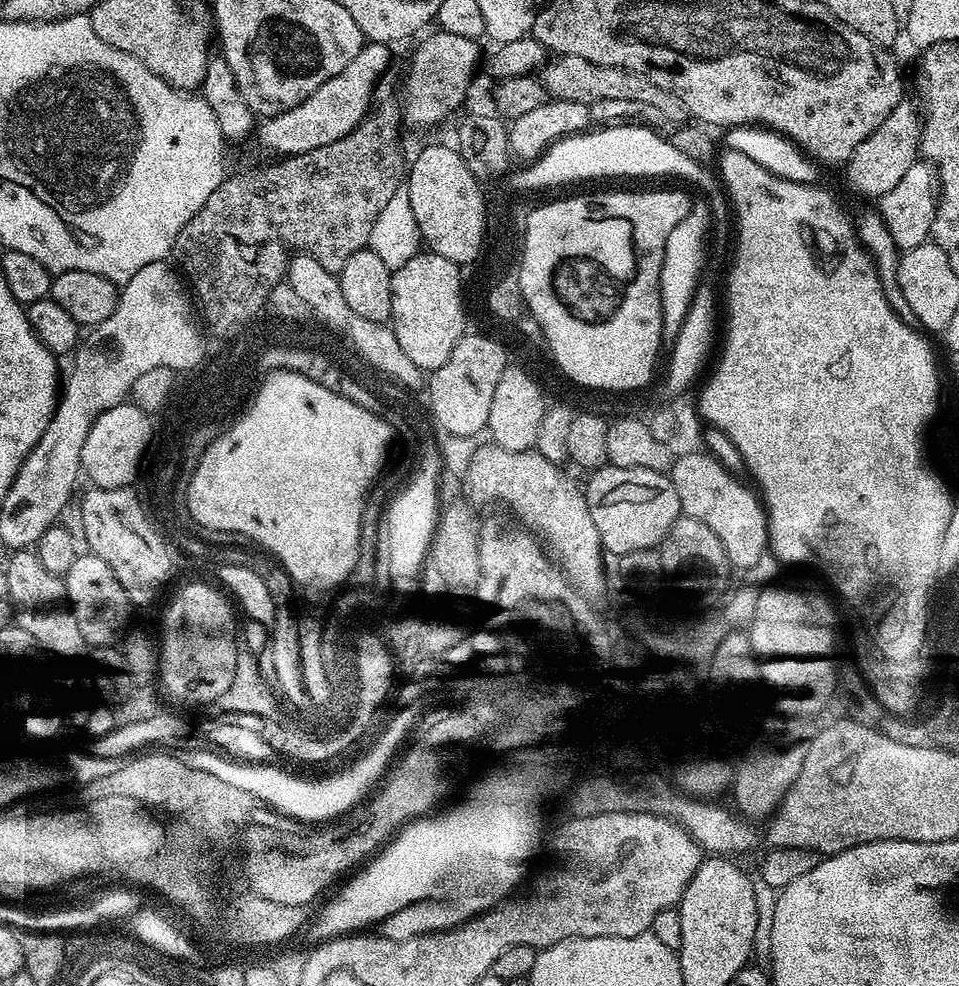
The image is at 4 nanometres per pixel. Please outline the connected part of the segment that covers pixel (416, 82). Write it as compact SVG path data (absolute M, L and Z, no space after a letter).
M443 30L435 31L429 31L417 46L412 65L408 68L408 81L402 84L402 120L405 125L413 124L416 128L428 128L446 119L467 98L472 75L476 68L478 72L482 60L480 40L462 38Z

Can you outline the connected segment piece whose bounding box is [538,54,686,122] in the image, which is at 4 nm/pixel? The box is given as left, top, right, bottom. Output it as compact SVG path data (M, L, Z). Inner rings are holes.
M556 54L539 69L538 75L549 95L557 100L582 102L587 105L602 102L606 98L610 98L613 102L647 102L657 110L664 111L666 118L671 120L680 122L686 116L684 103L677 96L670 94L662 86L650 82L650 78L625 68L598 66L598 62L586 62L586 58Z

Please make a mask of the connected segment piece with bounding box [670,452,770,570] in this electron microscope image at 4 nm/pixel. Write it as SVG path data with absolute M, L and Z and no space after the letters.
M704 452L677 455L670 475L674 490L678 490L681 513L714 530L733 569L750 569L766 555L770 548L770 521L765 505L755 491L752 493L738 477L731 476L714 457Z

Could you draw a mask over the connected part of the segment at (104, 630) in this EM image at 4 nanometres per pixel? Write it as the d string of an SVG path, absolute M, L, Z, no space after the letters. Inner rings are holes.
M80 554L63 581L64 589L68 592L68 607L78 622L78 630L82 630L82 638L92 646L115 645L125 631L130 601L126 590L122 590L122 582L114 578L114 570L110 570L102 558Z

